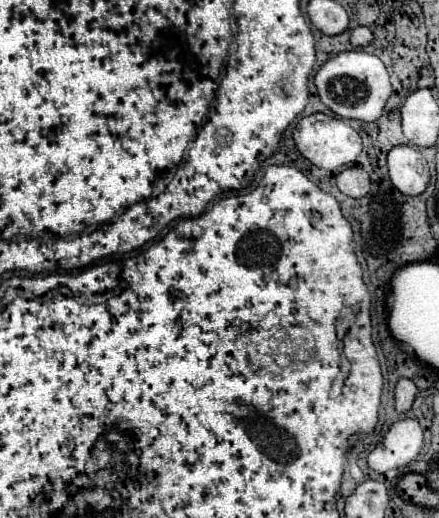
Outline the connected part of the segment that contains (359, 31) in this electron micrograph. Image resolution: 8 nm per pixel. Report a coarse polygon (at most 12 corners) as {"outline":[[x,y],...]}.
{"outline":[[356,27],[350,33],[354,47],[372,43],[372,31],[368,27]]}

